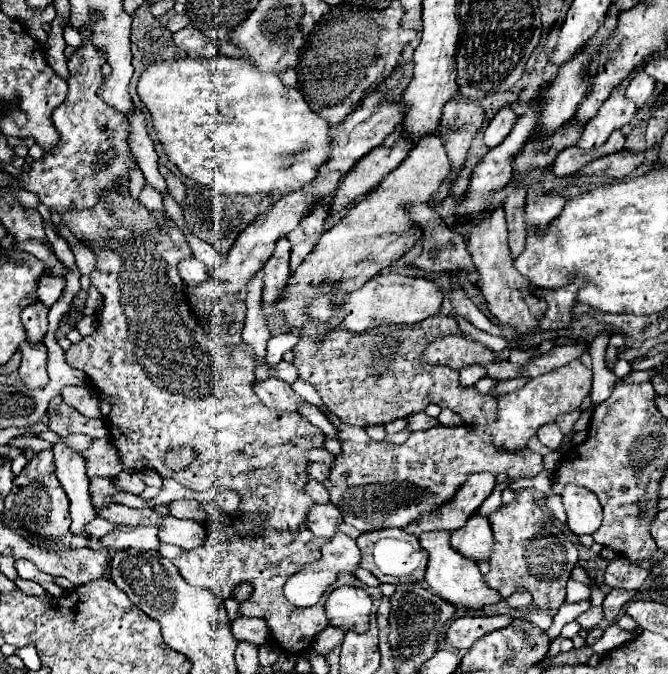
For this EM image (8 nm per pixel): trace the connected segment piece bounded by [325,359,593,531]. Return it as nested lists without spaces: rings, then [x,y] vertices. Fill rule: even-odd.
[[[579,359],[571,361],[569,365],[557,367],[551,373],[545,373],[541,377],[529,379],[525,387],[507,393],[499,399],[497,417],[493,423],[487,425],[459,425],[459,427],[447,427],[447,425],[435,425],[427,431],[413,431],[403,445],[393,445],[387,441],[367,441],[367,443],[355,443],[355,441],[341,441],[341,453],[335,455],[331,463],[329,477],[325,479],[325,487],[331,495],[333,505],[337,505],[343,513],[343,521],[353,525],[359,531],[373,531],[373,529],[385,529],[385,527],[407,527],[411,521],[415,521],[421,513],[435,511],[441,505],[449,503],[453,495],[459,491],[461,483],[467,481],[471,473],[505,473],[509,481],[517,479],[529,479],[543,471],[543,457],[539,453],[533,453],[527,449],[527,443],[533,435],[537,435],[537,429],[549,421],[555,421],[557,415],[567,413],[569,409],[575,409],[581,405],[583,397],[591,391],[591,369],[587,369]]]

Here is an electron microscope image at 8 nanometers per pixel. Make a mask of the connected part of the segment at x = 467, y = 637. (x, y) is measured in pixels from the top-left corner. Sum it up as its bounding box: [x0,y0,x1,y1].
[447,615,513,649]

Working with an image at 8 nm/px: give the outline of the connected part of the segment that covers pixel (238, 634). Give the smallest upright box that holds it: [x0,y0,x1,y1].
[231,617,271,645]

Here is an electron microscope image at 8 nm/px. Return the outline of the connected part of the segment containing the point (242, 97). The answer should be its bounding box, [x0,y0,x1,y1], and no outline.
[137,55,331,195]

